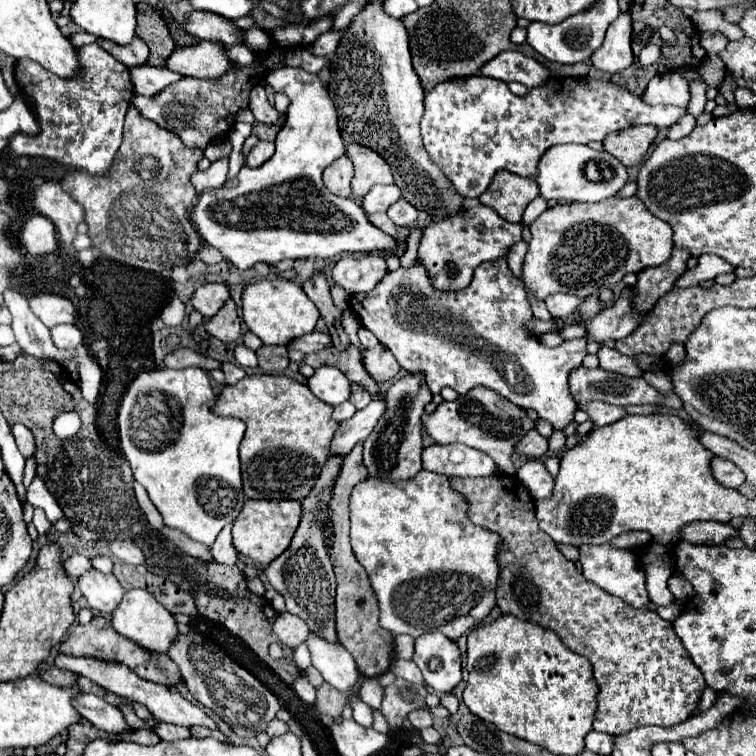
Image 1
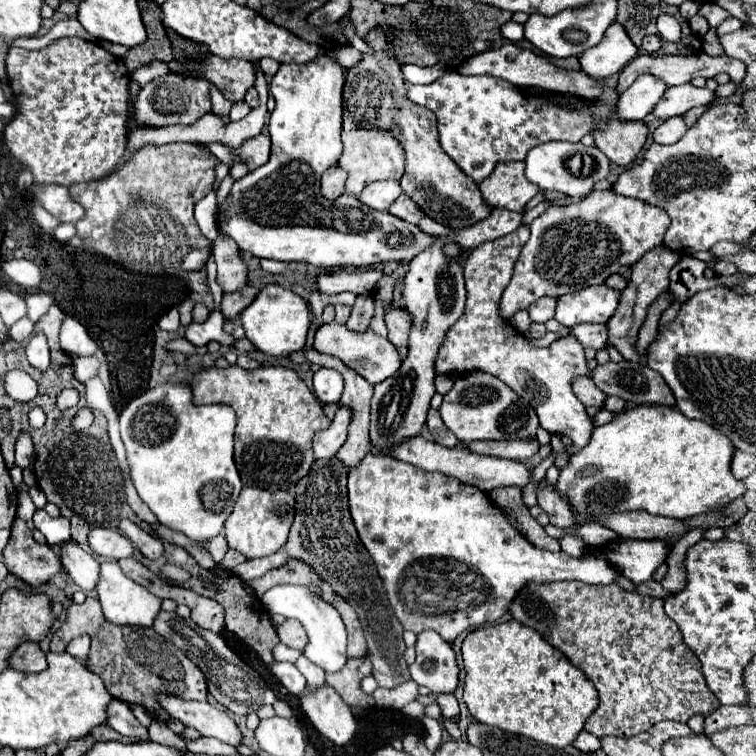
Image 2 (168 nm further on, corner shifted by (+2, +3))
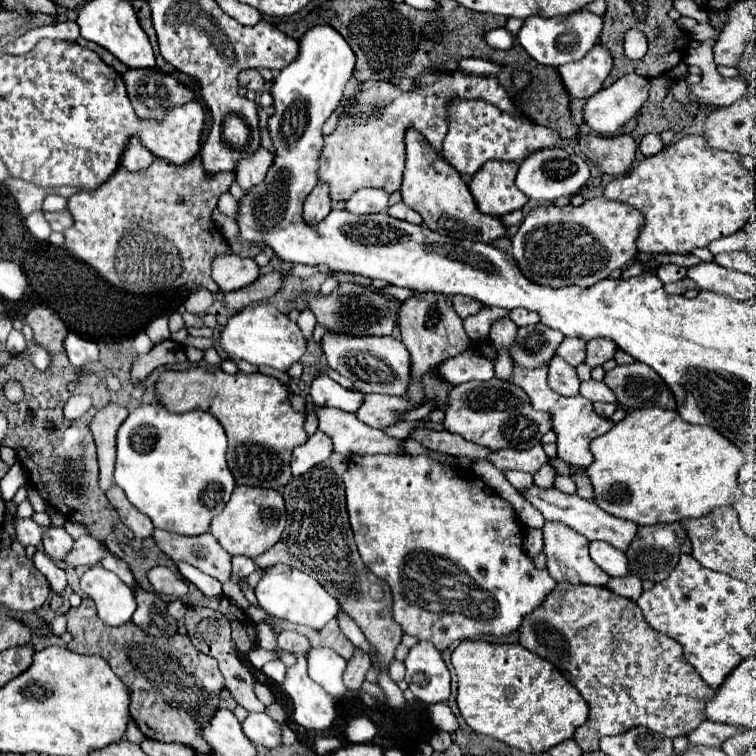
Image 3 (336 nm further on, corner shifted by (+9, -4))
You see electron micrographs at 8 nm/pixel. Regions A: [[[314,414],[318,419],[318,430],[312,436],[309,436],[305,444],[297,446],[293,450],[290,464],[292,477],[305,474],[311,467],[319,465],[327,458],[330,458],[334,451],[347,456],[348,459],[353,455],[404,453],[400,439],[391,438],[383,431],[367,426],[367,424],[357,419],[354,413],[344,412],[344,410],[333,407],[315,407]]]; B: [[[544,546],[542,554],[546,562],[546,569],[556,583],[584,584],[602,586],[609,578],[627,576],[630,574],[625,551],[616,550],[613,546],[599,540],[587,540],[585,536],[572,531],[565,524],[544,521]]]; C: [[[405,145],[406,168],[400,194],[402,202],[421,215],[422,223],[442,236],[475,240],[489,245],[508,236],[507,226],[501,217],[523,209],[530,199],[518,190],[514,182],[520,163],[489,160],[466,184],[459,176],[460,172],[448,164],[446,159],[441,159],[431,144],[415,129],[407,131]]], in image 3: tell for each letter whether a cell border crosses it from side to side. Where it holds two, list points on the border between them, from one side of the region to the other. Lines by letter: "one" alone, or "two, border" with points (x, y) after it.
A: two, border (318, 430), (322, 431), (331, 440), (334, 450)
B: two, border (590, 541), (588, 544), (588, 554), (610, 576)
C: two, border (468, 184), (468, 190), (476, 206), (484, 213), (500, 217)

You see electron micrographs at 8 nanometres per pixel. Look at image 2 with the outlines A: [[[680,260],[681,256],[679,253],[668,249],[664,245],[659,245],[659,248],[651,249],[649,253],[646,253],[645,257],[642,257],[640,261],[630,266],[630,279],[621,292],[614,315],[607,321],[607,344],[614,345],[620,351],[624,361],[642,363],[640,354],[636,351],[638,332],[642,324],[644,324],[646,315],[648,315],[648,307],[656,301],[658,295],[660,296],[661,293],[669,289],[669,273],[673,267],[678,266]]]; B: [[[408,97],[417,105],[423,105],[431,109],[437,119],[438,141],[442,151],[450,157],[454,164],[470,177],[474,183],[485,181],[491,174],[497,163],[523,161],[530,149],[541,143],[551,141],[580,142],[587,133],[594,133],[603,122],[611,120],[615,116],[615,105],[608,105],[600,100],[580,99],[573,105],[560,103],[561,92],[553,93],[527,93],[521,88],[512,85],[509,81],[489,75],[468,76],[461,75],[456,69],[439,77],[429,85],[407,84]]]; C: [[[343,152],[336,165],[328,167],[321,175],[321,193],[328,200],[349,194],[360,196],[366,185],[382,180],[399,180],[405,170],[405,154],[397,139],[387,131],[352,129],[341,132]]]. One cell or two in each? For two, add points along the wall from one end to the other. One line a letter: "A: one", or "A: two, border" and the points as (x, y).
A: one
B: one
C: two, border (336, 164), (347, 173), (345, 193)

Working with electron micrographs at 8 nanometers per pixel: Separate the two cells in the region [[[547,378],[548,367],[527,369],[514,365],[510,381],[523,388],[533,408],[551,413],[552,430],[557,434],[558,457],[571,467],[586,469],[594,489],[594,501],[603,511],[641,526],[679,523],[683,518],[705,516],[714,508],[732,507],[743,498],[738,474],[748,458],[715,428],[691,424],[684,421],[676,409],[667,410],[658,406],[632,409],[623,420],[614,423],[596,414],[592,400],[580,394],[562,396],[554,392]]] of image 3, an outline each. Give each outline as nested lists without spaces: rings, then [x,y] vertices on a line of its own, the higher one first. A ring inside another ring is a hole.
[[[514,365],[514,375],[510,379],[512,384],[523,388],[528,394],[533,408],[539,411],[550,412],[552,418],[552,430],[556,432],[558,448],[557,455],[561,460],[567,462],[571,467],[586,469],[594,461],[591,453],[590,443],[602,434],[609,432],[615,423],[609,418],[598,416],[592,400],[576,394],[576,396],[562,396],[550,388],[547,381],[548,367],[527,369]]]
[[[632,409],[609,432],[592,440],[590,449],[594,461],[586,474],[593,485],[594,501],[603,511],[622,520],[641,526],[679,523],[683,518],[705,516],[714,508],[732,507],[743,498],[738,474],[747,456],[715,428],[686,422],[676,409]]]

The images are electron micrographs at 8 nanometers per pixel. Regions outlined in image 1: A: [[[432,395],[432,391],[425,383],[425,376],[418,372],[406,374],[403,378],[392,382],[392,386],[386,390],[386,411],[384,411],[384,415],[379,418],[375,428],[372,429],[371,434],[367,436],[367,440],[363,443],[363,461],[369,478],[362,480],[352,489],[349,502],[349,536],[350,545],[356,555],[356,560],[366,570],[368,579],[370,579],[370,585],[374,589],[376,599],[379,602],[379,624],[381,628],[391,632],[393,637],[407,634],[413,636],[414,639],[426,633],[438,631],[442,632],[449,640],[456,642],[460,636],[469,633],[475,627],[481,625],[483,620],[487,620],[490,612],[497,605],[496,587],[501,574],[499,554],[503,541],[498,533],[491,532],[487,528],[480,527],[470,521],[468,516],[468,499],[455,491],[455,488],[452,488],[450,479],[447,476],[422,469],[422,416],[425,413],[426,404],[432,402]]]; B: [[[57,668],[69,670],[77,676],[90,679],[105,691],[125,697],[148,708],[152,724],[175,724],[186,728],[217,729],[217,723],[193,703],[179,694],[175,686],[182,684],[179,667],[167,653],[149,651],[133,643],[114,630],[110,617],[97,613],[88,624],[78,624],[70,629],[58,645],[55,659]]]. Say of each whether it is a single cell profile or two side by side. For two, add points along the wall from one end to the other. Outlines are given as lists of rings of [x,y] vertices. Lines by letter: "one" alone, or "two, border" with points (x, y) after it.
A: two, border (422, 469), (408, 479), (392, 480), (379, 476), (369, 477)
B: two, border (58, 653), (123, 663), (144, 679), (168, 687), (174, 687)

